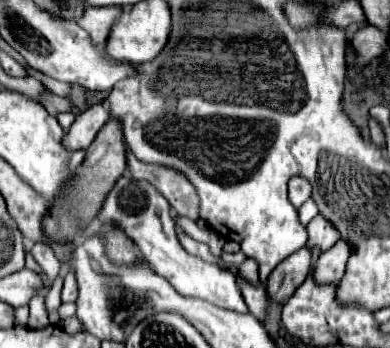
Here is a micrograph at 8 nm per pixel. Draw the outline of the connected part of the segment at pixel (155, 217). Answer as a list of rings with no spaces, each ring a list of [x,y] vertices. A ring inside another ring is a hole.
[[[125,174],[115,184],[115,188],[109,192],[97,218],[103,222],[119,224],[125,230],[125,234],[137,244],[137,248],[141,250],[141,254],[145,256],[149,266],[159,276],[169,280],[169,284],[181,296],[201,298],[219,308],[229,308],[229,310],[235,310],[241,314],[249,312],[247,304],[241,296],[241,290],[235,282],[235,276],[229,270],[223,270],[215,264],[207,264],[201,258],[191,256],[183,250],[183,246],[179,244],[177,232],[175,232],[175,222],[173,222],[169,210],[171,210],[169,202],[157,192],[157,188],[153,188],[145,180],[135,180],[133,176]]]

